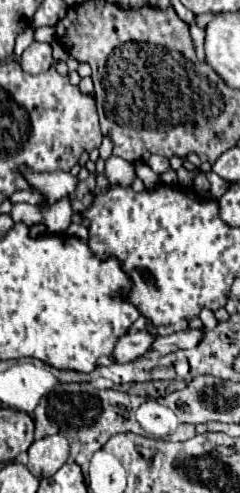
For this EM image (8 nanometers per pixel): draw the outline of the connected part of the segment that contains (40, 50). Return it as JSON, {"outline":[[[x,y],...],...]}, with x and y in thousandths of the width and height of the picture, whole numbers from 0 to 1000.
{"outline":[[[138,81],[129,93],[88,110],[79,130],[88,130],[88,138],[96,138],[104,146],[121,146],[121,150],[171,150],[171,146],[196,146],[204,134],[221,130],[213,89]]]}

